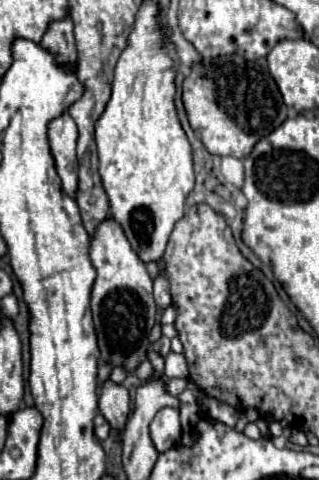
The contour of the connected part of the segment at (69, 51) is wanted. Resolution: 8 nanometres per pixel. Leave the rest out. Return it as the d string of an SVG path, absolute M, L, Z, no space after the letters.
M70 17L64 21L54 21L50 23L50 29L42 37L40 43L42 49L54 55L56 63L66 65L74 71L74 61L76 61L76 43L74 43L74 23Z

